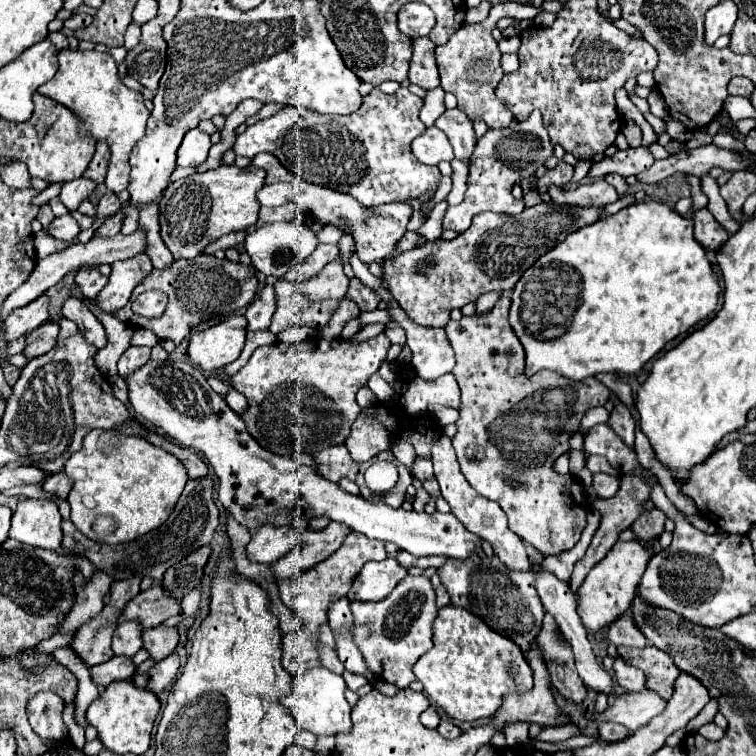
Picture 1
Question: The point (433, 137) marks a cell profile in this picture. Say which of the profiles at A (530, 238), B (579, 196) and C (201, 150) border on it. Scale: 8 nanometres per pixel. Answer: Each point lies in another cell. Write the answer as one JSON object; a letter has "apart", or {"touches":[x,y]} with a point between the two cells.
{"A":"apart","B":"apart","C":"apart"}

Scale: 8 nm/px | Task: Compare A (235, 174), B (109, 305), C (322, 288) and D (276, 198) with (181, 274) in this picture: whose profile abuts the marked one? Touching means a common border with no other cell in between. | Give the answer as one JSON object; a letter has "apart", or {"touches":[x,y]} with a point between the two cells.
{"A":{"touches":[188,258]},"B":{"touches":[133,291]},"C":"apart","D":"apart"}

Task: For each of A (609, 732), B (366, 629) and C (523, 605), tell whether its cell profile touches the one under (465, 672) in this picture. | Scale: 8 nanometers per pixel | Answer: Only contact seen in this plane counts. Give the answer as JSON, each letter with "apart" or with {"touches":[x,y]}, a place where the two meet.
{"A":"apart","B":{"touches":[429,649]},"C":{"touches":[489,626]}}

